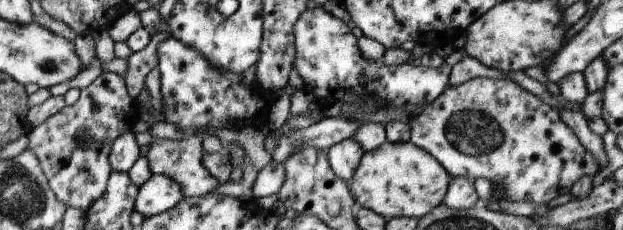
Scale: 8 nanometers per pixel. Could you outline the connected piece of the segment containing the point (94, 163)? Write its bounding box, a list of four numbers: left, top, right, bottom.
[27,72,140,211]

